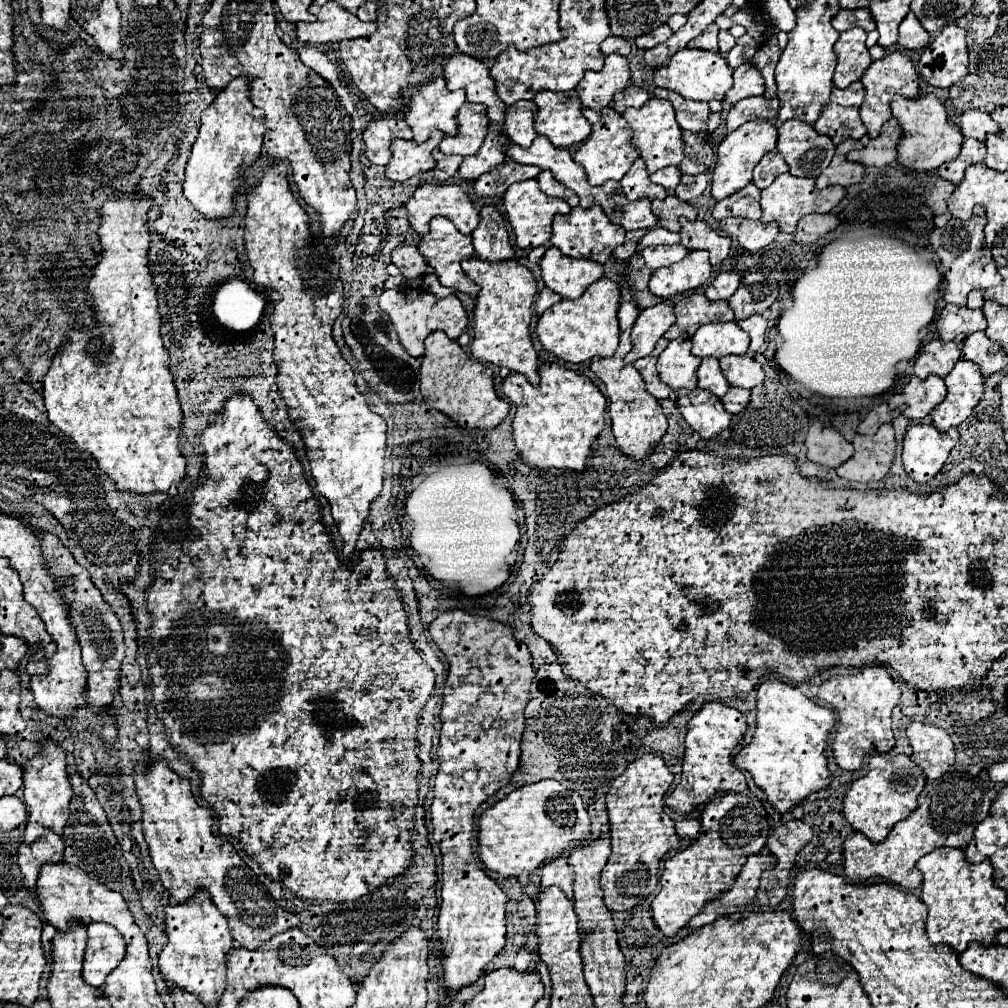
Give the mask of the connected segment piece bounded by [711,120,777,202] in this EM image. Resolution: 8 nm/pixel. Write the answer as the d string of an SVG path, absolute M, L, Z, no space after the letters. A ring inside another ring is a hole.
M751 120L751 122L743 124L741 128L737 128L735 132L727 134L725 140L717 148L717 164L715 164L713 174L711 174L713 176L711 194L713 194L715 202L729 198L731 194L735 194L743 186L747 186L751 182L753 168L759 164L759 160L767 152L775 150L775 146L777 146L777 128L765 120Z

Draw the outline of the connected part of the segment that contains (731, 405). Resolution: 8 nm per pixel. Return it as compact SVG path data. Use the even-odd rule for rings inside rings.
M729 388L727 394L721 398L721 404L723 404L723 408L729 414L737 414L737 412L741 412L749 404L749 390Z

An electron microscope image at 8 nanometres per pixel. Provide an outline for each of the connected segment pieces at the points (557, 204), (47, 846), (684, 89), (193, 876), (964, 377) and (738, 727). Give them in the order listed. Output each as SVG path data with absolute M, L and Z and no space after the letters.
M523 180L523 182L511 184L503 196L503 208L505 208L507 220L513 228L517 246L523 250L531 250L531 248L539 248L539 246L549 248L549 240L553 234L553 230L551 230L553 216L571 212L571 206L563 198L553 198L553 196L543 194L537 186L537 180Z
M49 830L47 834L43 834L43 838L37 838L31 844L21 844L17 858L19 858L17 860L19 868L25 876L25 882L31 890L31 894L35 894L35 882L37 882L41 866L47 862L63 860L63 840L59 834Z
M679 50L667 66L655 70L655 84L659 88L673 90L681 94L687 100L721 100L729 88L731 88L731 66L727 64L725 56L719 52L707 52L707 50Z
M155 762L155 764L147 764L147 766L139 764L133 778L135 778L137 794L139 794L139 800L143 806L143 820L141 822L143 822L145 840L149 844L149 854L151 854L151 860L161 876L163 886L169 890L173 900L183 904L201 890L209 892L213 904L227 916L235 944L239 948L247 948L247 950L255 950L257 946L263 946L263 942L267 942L267 938L273 938L275 934L281 934L283 930L301 926L301 920L295 914L285 912L271 898L267 888L257 880L253 870L239 858L239 854L233 850L233 846L211 834L213 832L211 830L211 826L213 826L211 812L195 802L193 794L191 794L189 780L185 780L185 778L177 776L173 770L169 770L165 762Z
M959 360L955 368L945 376L947 398L931 412L931 422L947 432L951 426L959 426L979 404L985 388L985 378L973 362Z
M719 702L705 704L689 720L681 782L667 798L667 806L673 812L691 814L697 806L707 804L717 792L743 792L747 788L743 772L733 766L733 750L741 744L745 730L747 730L745 716L739 710Z

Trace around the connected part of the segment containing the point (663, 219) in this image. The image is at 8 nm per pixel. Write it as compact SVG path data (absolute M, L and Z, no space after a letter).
M667 196L665 200L655 200L653 202L653 212L659 218L659 226L679 232L681 224L679 218L685 216L687 220L695 220L697 218L697 210L689 204L679 200L677 196Z

